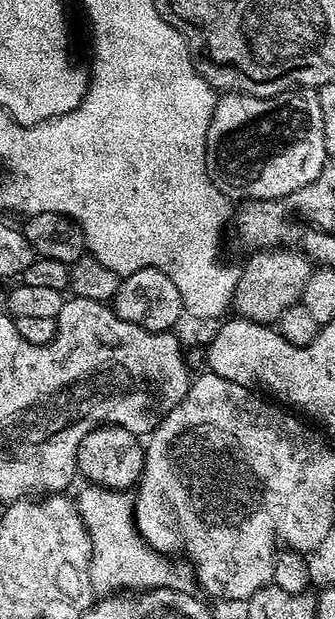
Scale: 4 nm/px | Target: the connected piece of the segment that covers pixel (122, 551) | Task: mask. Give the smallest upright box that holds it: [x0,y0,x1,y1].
[76,485,183,596]

